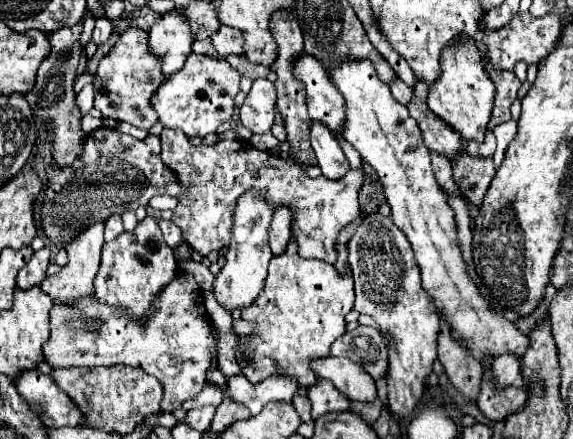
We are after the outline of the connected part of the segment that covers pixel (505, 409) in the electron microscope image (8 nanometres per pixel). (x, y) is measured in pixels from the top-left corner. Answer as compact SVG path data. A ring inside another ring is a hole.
M483 370L483 386L477 398L477 406L489 420L493 422L505 420L507 416L525 408L525 402L527 402L525 390L515 388L515 386L509 386L507 390L497 390L491 382L489 370Z

